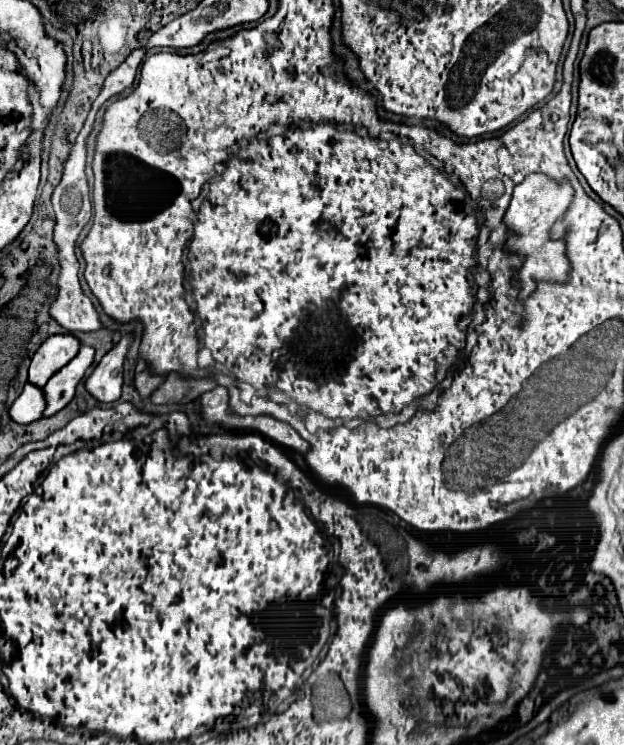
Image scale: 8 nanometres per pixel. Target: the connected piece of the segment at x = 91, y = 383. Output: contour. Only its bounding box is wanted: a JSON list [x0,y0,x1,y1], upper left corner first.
[86,333,134,403]

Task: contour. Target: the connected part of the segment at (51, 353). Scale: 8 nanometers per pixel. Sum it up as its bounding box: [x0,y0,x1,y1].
[28,333,80,387]

